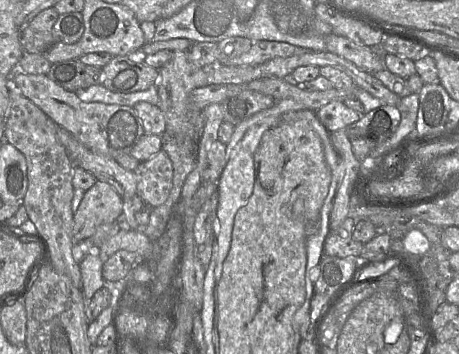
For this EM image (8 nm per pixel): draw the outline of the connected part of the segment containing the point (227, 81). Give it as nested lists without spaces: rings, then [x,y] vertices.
[[[174,51],[171,60],[159,70],[159,80],[156,83],[159,95],[159,107],[166,120],[166,132],[173,137],[192,137],[198,149],[201,109],[191,100],[191,92],[194,89],[209,84],[235,85],[247,83],[264,77],[285,78],[287,75],[291,75],[296,68],[309,65],[336,67],[348,74],[355,86],[366,90],[372,96],[380,99],[382,104],[399,107],[401,98],[376,79],[374,74],[363,71],[353,62],[328,51],[311,52],[285,58],[277,57],[258,65],[237,66],[217,64],[212,66],[212,68],[199,68],[195,66],[189,60],[189,51]]]

